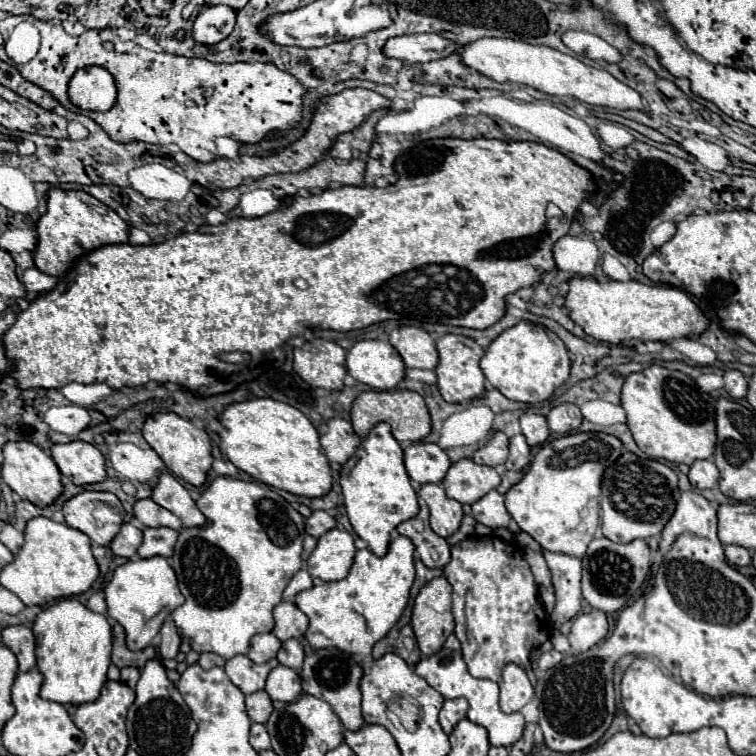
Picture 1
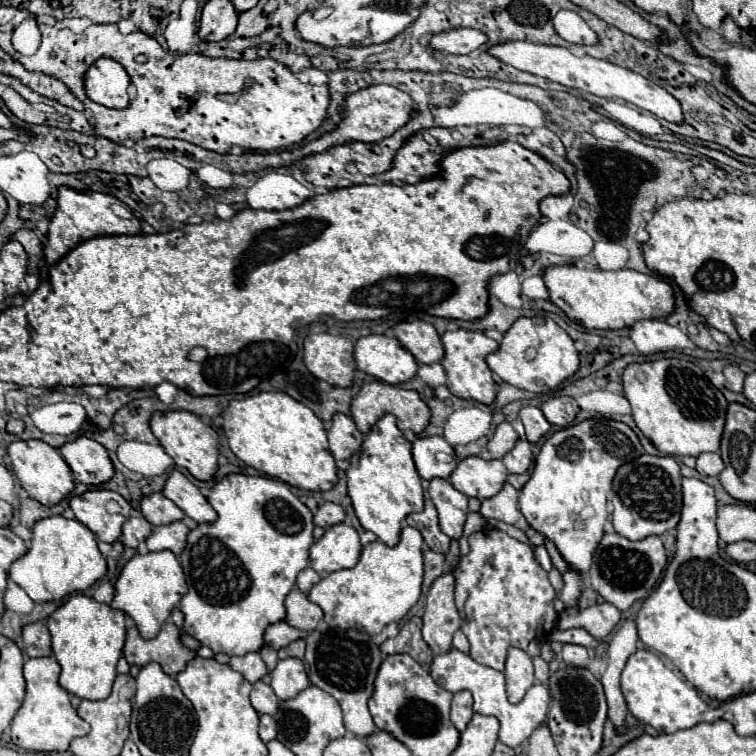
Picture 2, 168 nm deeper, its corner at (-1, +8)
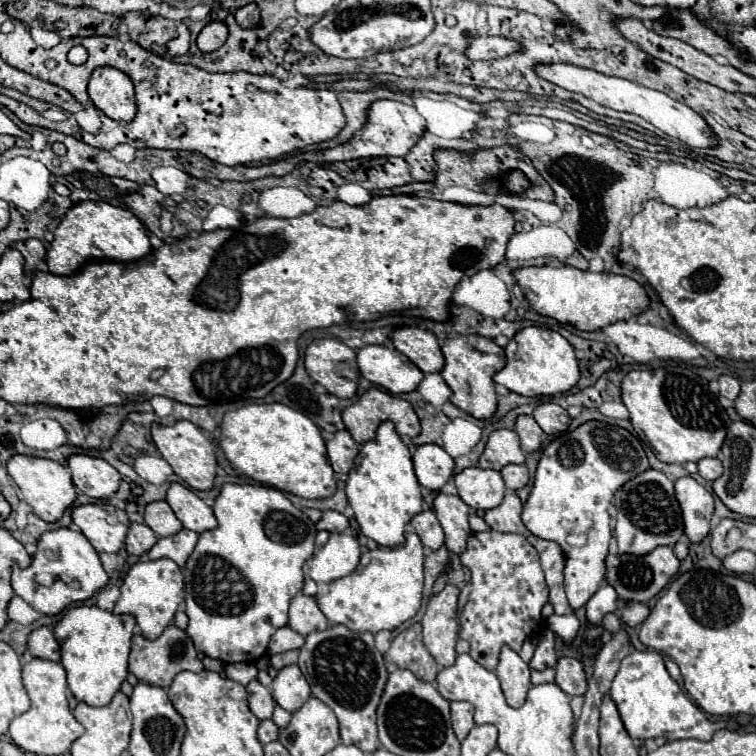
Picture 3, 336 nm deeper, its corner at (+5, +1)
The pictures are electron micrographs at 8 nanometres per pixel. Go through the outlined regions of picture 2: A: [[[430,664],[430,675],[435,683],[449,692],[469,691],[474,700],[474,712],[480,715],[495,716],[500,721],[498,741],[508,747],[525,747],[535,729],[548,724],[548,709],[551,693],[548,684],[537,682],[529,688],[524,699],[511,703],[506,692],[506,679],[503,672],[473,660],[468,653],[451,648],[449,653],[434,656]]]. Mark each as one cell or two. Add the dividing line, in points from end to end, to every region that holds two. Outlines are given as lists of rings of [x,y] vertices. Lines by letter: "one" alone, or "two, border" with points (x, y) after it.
A: one

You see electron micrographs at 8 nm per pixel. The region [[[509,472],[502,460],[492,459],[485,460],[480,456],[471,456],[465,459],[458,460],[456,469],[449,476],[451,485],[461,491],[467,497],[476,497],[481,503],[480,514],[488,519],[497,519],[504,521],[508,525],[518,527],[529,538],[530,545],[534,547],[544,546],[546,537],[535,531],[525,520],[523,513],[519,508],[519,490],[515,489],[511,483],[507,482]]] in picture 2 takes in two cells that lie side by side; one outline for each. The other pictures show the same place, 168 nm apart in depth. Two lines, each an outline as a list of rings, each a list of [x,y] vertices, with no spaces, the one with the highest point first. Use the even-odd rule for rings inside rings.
[[[471,456],[458,460],[456,469],[449,476],[449,482],[467,497],[476,497],[483,502],[503,489],[508,475],[502,460]]]
[[[505,482],[503,489],[497,495],[483,500],[480,514],[485,518],[497,519],[508,523],[508,525],[518,527],[527,535],[531,546],[544,546],[546,544],[545,535],[535,531],[521,513],[518,502],[519,492],[511,483]]]

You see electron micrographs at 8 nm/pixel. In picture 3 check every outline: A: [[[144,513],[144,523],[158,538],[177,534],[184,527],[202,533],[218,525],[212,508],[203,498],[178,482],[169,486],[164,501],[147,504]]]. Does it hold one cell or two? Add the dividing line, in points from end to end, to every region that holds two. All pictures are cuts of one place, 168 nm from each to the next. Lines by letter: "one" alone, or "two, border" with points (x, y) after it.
A: two, border (163, 501), (173, 513), (184, 526)

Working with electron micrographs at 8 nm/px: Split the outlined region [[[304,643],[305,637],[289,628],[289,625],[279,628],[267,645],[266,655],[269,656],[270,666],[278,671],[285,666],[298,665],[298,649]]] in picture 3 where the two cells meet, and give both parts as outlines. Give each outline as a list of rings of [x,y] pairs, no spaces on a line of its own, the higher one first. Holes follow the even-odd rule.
[[[285,625],[271,636],[270,642],[267,645],[266,655],[270,656],[281,652],[288,652],[288,650],[298,650],[303,647],[304,643],[304,636],[289,628],[289,625]]]
[[[288,650],[288,652],[270,655],[270,666],[278,671],[281,668],[285,668],[285,666],[298,665],[298,656],[298,650]]]

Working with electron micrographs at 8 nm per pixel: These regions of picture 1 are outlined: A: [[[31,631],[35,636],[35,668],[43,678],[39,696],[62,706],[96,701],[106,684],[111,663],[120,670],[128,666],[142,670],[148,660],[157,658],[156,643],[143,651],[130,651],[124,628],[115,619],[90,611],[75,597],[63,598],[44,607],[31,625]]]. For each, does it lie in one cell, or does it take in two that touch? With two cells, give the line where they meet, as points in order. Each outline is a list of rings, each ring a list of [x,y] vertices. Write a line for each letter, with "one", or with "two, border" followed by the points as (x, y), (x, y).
A: two, border (107, 616), (106, 619), (110, 626), (112, 637), (110, 649), (111, 662)

